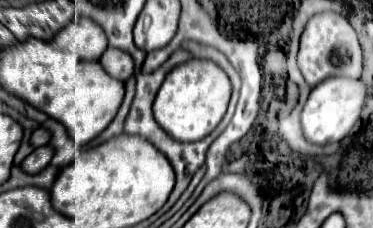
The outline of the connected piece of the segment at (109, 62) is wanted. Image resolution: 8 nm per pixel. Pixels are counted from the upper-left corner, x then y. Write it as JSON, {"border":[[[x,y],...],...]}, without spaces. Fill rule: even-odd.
{"border":[[[108,47],[104,51],[104,55],[100,57],[100,63],[112,77],[116,77],[120,81],[126,81],[134,73],[134,59],[120,49]]]}

